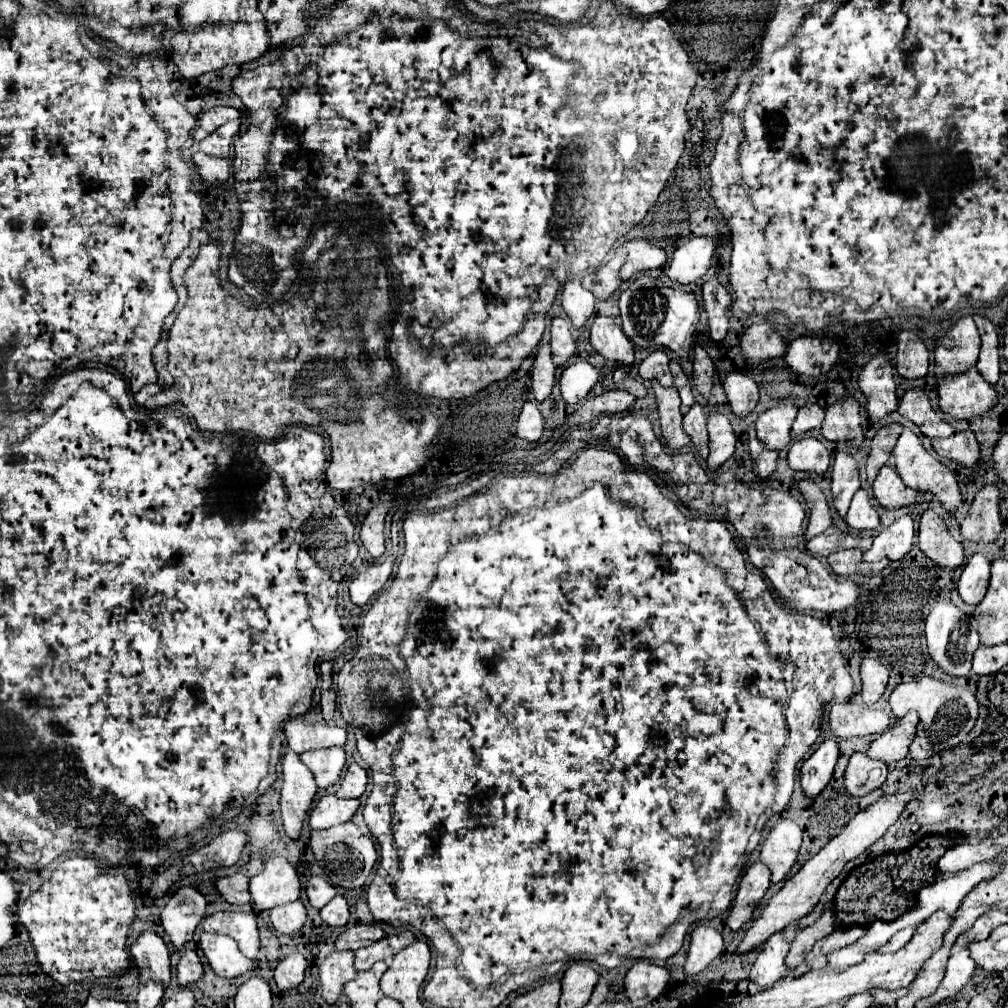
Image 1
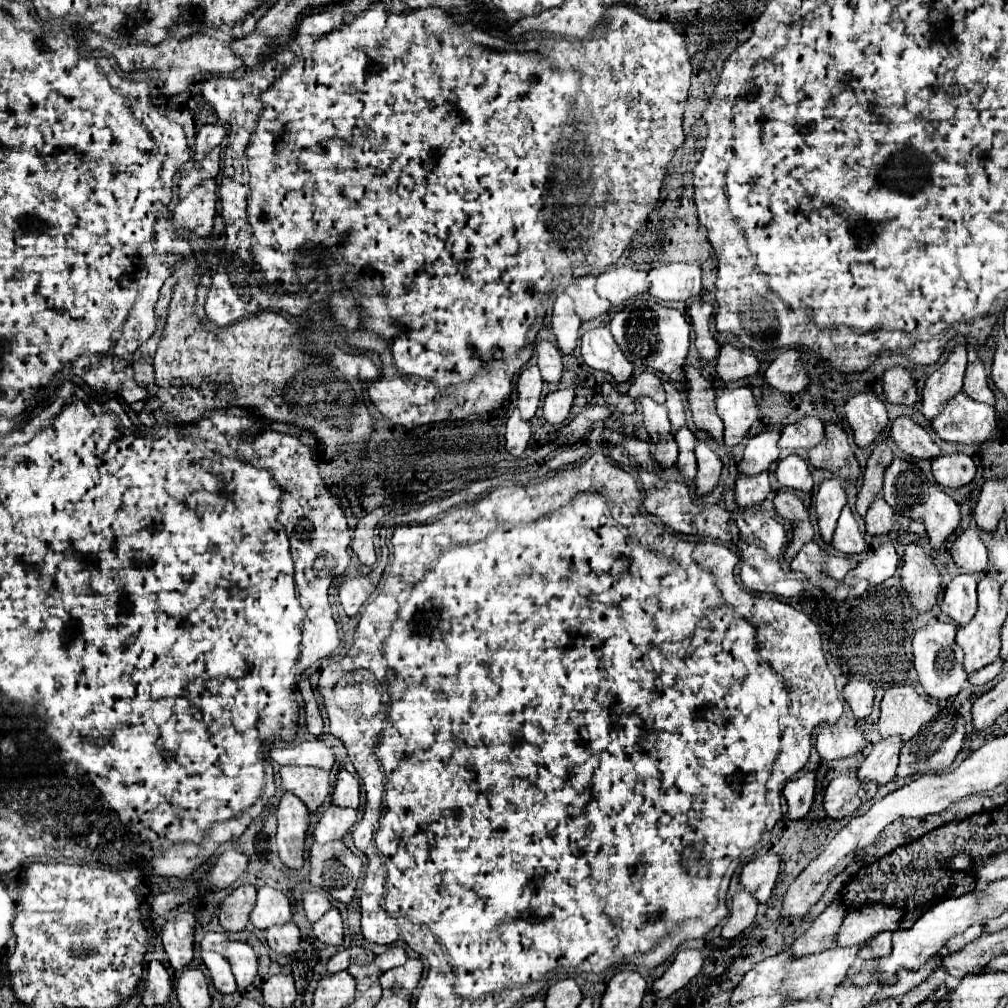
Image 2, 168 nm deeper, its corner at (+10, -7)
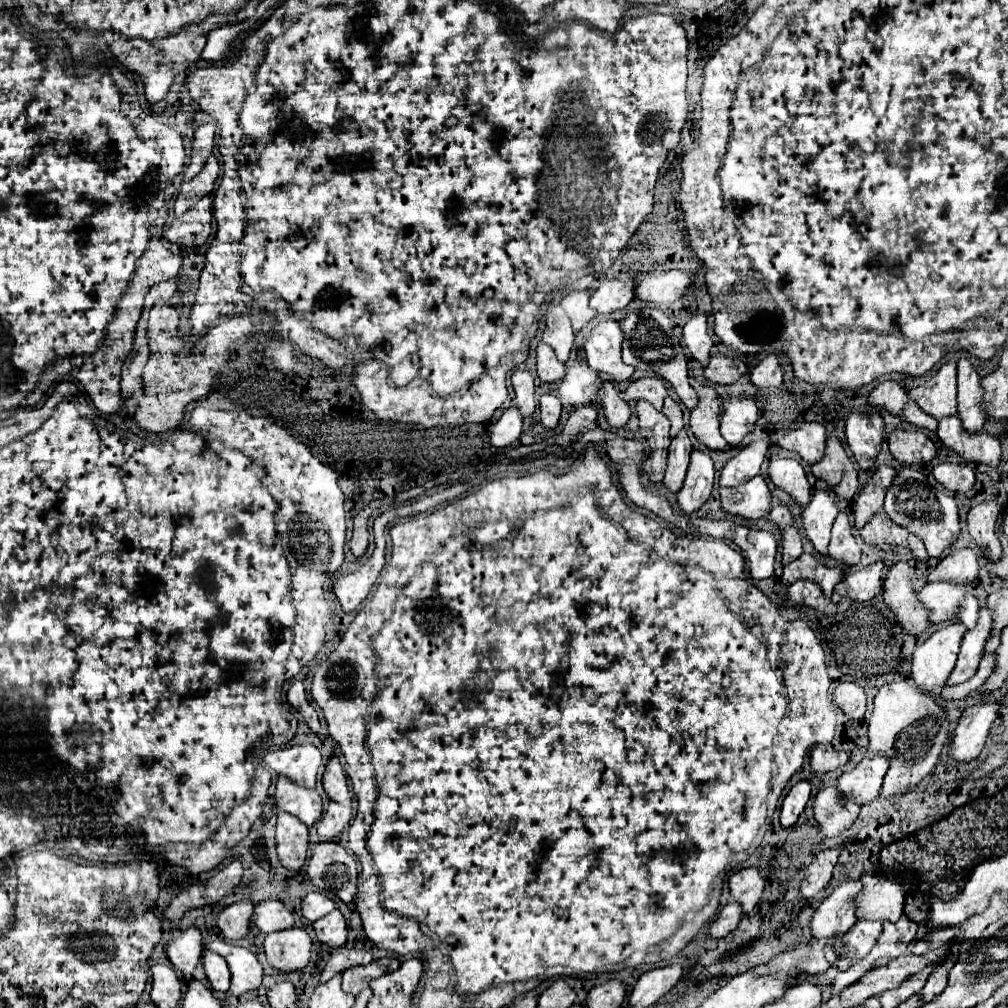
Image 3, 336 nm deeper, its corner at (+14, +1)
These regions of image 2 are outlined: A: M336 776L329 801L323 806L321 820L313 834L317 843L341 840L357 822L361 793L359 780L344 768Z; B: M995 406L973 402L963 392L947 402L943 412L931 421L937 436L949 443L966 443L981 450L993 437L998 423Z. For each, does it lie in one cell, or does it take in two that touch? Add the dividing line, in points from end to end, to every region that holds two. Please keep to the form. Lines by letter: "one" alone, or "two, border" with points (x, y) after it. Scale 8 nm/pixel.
A: two, border (329, 801), (343, 806), (356, 810)
B: one

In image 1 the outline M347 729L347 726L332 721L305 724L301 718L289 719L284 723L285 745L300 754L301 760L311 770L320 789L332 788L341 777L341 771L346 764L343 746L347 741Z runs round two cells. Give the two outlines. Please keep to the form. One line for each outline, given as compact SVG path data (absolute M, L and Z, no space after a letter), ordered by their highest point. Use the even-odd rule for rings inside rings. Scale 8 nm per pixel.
M301 718L289 719L284 723L285 745L300 755L306 750L344 746L347 729L332 721L305 724Z
M343 746L306 750L301 753L301 760L311 770L318 788L332 788L341 777L345 762Z

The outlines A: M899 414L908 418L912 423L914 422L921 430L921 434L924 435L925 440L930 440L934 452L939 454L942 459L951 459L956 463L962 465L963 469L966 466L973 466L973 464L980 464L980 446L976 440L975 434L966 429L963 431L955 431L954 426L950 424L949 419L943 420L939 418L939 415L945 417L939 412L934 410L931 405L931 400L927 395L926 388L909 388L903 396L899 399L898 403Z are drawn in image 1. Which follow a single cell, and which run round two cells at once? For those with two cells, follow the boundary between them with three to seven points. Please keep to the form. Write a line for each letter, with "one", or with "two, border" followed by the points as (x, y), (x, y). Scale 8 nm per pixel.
A: two, border (956, 431), (947, 437), (929, 439)

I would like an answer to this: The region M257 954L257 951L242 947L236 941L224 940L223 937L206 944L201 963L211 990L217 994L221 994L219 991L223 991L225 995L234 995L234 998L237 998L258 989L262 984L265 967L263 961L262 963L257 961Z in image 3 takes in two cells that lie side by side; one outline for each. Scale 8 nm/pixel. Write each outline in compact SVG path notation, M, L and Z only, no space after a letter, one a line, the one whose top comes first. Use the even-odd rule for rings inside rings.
M218 938L205 945L205 949L213 951L228 963L231 980L229 995L237 998L258 989L265 973L264 963L257 961L257 951L238 945L236 941Z
M205 949L201 963L211 990L217 994L221 994L219 991L223 991L225 995L229 994L231 973L225 959L221 955Z

